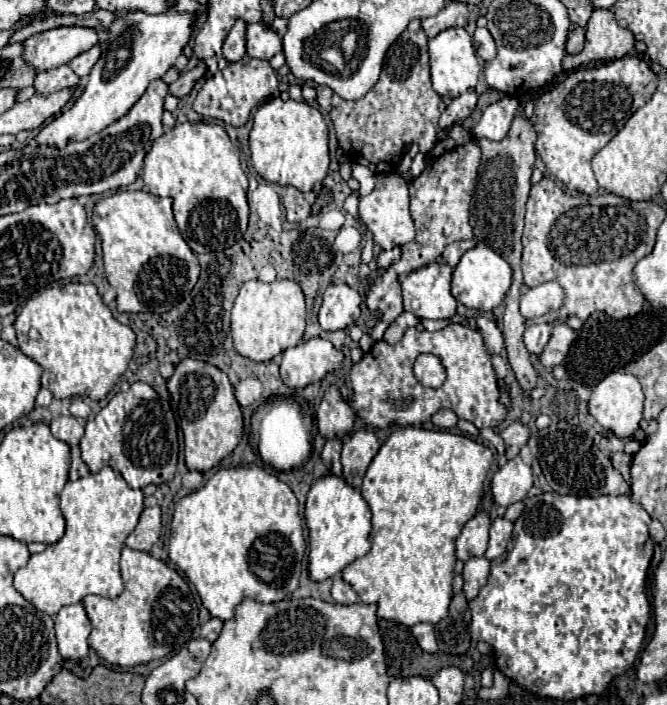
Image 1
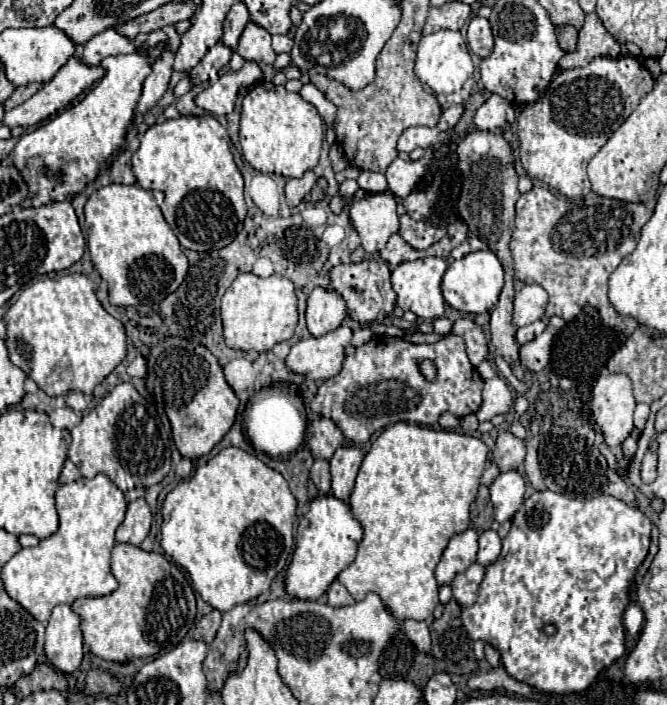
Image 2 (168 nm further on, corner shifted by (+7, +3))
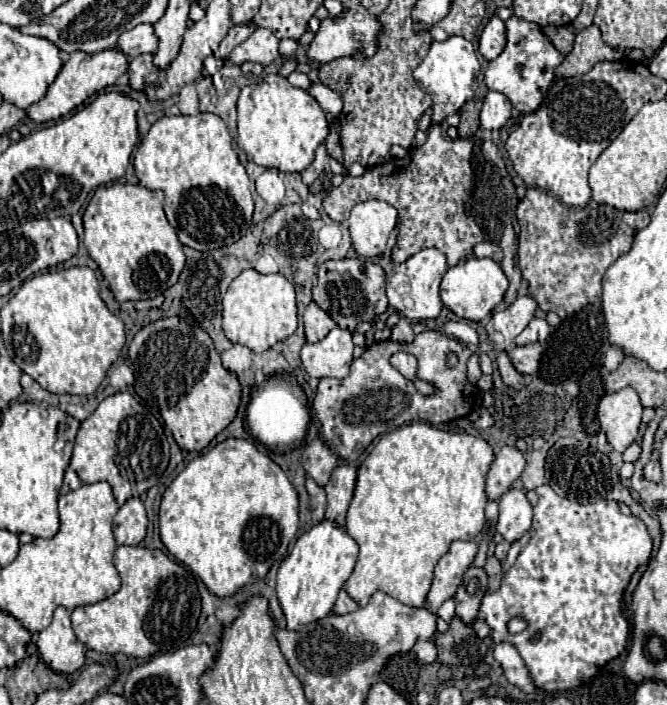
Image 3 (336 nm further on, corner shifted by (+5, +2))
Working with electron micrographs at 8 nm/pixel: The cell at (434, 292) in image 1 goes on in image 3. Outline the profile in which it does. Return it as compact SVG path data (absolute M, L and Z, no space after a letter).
M421 249L407 261L393 265L393 275L387 279L389 305L395 307L409 321L437 319L443 307L441 297L439 297L439 283L445 271L447 271L445 255L437 249Z

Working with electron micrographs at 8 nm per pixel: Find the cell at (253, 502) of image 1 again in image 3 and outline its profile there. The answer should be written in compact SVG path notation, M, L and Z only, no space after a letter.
M235 437L189 461L165 489L159 507L163 545L219 597L265 577L275 561L287 557L297 529L297 491L283 469L251 441Z

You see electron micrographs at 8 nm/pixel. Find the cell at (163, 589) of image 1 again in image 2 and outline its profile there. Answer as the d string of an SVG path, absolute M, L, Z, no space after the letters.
M115 544L111 556L111 572L119 582L119 588L113 594L101 598L77 598L71 604L71 608L81 616L83 642L95 656L113 662L129 662L133 658L147 658L169 652L187 636L195 618L195 594L189 580L175 564L165 560L161 554L145 552L131 544Z

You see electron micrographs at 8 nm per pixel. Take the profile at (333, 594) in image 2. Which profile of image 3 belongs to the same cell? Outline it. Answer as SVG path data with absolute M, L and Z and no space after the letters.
M341 589L341 591L339 591L339 597L337 597L337 603L335 603L335 607L333 607L333 613L337 613L337 615L347 615L347 613L353 613L353 611L357 611L357 609L359 609L359 605L347 595L345 589Z

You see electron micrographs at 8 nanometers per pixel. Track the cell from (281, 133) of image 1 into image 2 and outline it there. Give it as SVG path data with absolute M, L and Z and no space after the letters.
M263 82L243 98L239 140L243 158L259 172L285 178L301 178L319 162L323 146L323 120L317 108L283 86Z

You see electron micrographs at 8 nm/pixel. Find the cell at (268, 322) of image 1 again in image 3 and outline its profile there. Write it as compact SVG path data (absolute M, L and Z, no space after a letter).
M245 269L235 277L223 297L223 331L229 341L263 353L279 341L291 337L297 329L295 287L279 273L261 275L255 269Z

